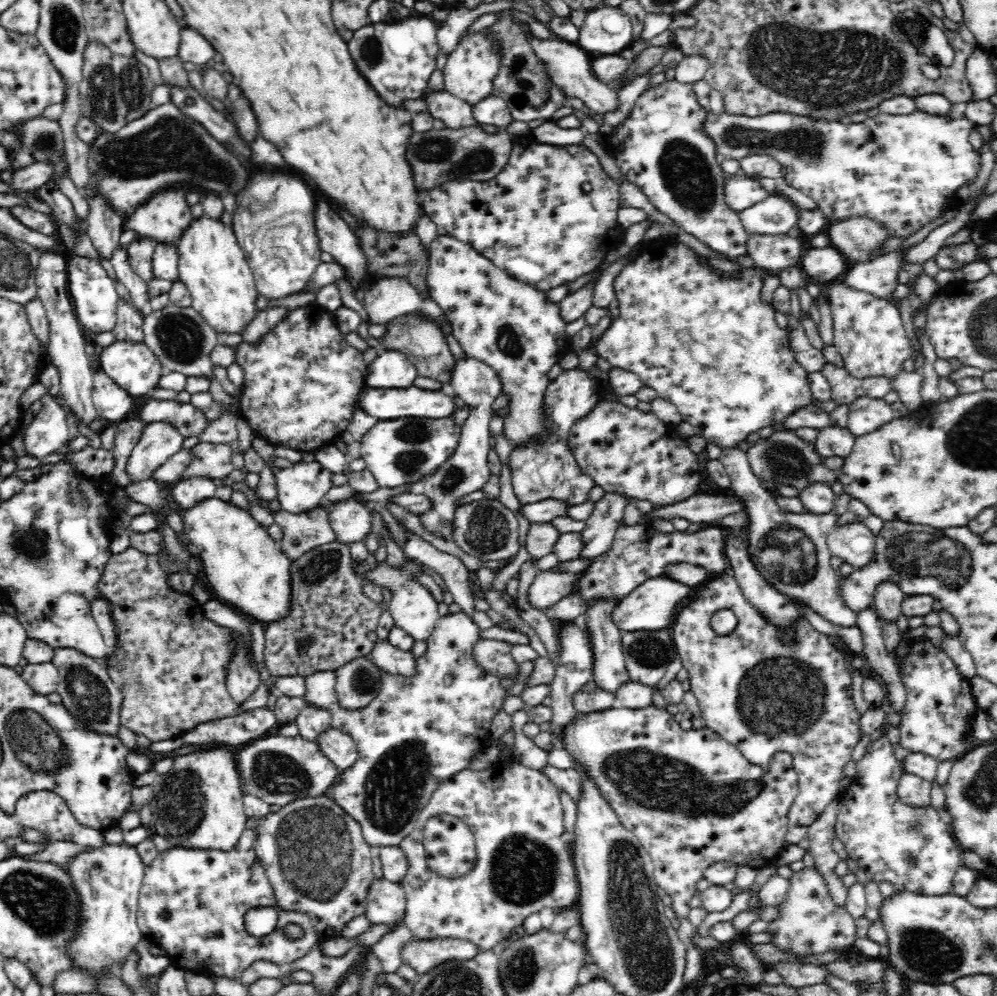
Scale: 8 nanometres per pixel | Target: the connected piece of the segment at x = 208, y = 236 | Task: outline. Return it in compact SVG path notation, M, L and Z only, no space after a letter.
M202 216L190 223L176 245L179 279L190 291L191 307L217 334L242 336L240 332L248 328L258 311L255 304L259 292L233 227L224 225L221 220Z

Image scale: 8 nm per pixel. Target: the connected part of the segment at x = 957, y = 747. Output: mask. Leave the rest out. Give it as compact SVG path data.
M921 639L899 662L902 683L908 689L905 705L899 712L900 746L910 753L922 752L938 762L956 760L968 753L970 748L979 747L980 739L972 732L972 718L979 706L970 680L961 674L950 656L932 642Z

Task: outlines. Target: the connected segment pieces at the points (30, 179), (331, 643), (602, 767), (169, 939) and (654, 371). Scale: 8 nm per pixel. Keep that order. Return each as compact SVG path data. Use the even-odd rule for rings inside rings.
M33 163L26 168L14 170L8 195L15 195L16 192L32 193L44 184L48 184L52 180L52 174L54 174L54 165L50 163Z
M336 540L291 562L290 615L264 625L264 659L270 675L305 678L320 671L331 674L350 660L370 655L379 640L377 628L384 607L364 594L352 560L349 546Z
M650 705L646 708L608 708L600 712L589 712L574 717L571 723L561 734L561 746L570 753L574 766L580 767L589 778L595 782L595 786L600 791L601 798L606 800L611 810L615 812L619 823L634 832L640 841L642 848L651 856L654 865L655 883L659 891L667 893L672 897L672 907L676 918L687 918L690 910L689 901L698 893L696 882L703 877L703 872L711 864L728 861L737 865L746 865L754 869L774 863L782 847L786 846L786 831L790 828L787 817L790 806L799 794L800 781L793 768L793 757L787 752L778 752L771 757L765 766L751 764L734 744L724 740L717 732L711 728L696 725L690 730L683 730L679 723L674 721L673 714L666 708L658 708Z
M251 817L230 852L171 846L145 866L137 904L137 925L148 942L166 949L171 968L238 980L257 960L268 960L282 967L306 956L319 940L309 916L294 911L278 912L274 932L266 936L255 937L246 931L246 912L271 911L277 902L255 853L256 827L257 819ZM288 924L302 928L301 939L285 938L283 930Z
M666 241L662 246L656 246L653 251L648 250L647 252L642 252L640 256L637 255L635 259L628 263L628 266L624 266L621 272L615 276L613 286L615 289L615 298L617 298L619 302L620 313L617 317L612 318L612 322L610 323L609 327L600 336L600 338L598 338L595 348L596 356L599 356L599 358L604 358L604 360L608 360L610 366L614 368L622 368L624 370L627 370L628 372L637 374L640 377L643 386L653 388L657 392L658 397L669 400L670 402L672 402L672 404L675 404L678 407L680 414L682 414L683 421L690 423L690 425L693 426L696 437L700 437L703 442L711 442L712 444L717 444L722 449L725 449L736 447L739 442L742 442L744 440L751 440L753 437L756 437L756 432L760 430L760 428L764 428L765 426L770 425L772 426L773 423L783 424L784 420L786 420L786 418L788 418L790 414L794 414L797 408L809 405L814 401L814 398L809 387L809 382L807 381L808 372L799 362L796 362L796 359L794 358L794 351L791 349L791 338L789 337L787 329L781 329L780 327L778 327L778 324L774 320L775 309L773 308L772 303L765 302L765 300L763 300L762 298L761 294L765 281L762 269L757 267L756 269L746 269L746 271L742 274L732 273L730 274L731 278L724 278L724 276L716 274L711 269L712 268L710 267L710 264L708 264L708 259L700 256L699 254L695 253L694 250L690 247L687 247L683 243L677 241Z

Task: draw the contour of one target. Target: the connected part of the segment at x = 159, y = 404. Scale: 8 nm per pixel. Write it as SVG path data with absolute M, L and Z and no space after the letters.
M149 399L137 410L133 417L142 423L168 422L185 432L188 438L198 436L210 424L198 408L190 403L184 404L176 400Z

